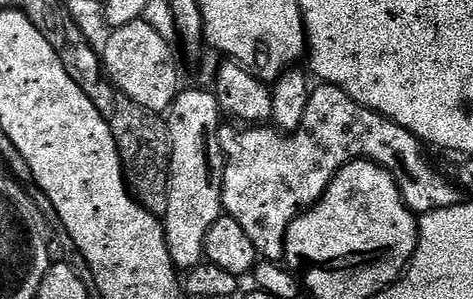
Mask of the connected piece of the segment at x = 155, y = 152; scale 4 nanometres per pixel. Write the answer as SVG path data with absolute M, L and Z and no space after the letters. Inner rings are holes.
M115 92L114 114L109 114L110 130L116 139L118 154L122 167L126 170L126 183L134 194L139 205L155 215L164 215L168 211L168 195L170 194L170 134L163 122L143 105L137 105L128 95Z

